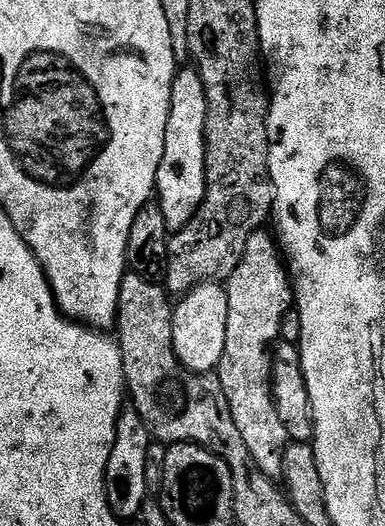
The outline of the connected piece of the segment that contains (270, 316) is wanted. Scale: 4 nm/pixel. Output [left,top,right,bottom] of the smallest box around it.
[218,232,294,479]

